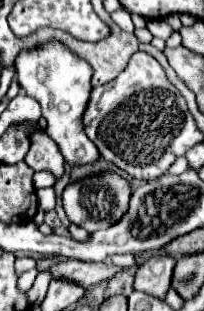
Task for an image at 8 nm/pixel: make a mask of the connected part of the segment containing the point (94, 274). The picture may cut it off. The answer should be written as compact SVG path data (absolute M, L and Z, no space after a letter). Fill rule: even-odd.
M66 260L66 262L58 262L52 264L48 268L48 272L52 274L52 278L60 278L60 280L70 280L80 284L82 288L90 288L92 284L98 284L102 280L112 278L120 268L116 266L106 266L102 262L80 262L80 260Z

